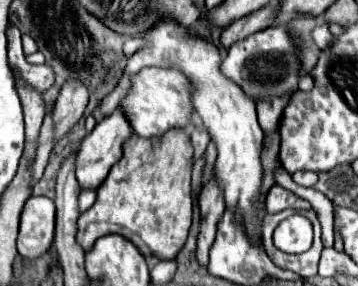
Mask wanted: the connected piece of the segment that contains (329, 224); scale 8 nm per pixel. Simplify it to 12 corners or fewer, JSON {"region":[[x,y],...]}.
{"region":[[316,190],[310,203],[322,226],[324,247],[334,246],[332,202]]}

